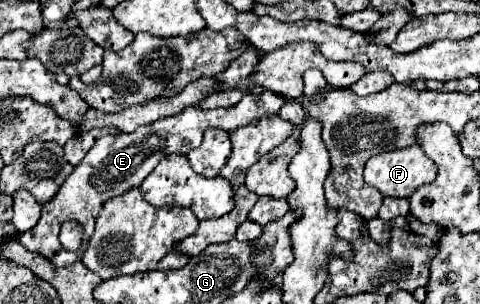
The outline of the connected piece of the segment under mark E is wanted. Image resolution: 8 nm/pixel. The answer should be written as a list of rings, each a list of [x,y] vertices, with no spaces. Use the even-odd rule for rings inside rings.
[[[268,90],[262,94],[246,94],[238,104],[230,108],[216,108],[216,110],[200,110],[196,106],[188,106],[188,110],[182,110],[180,114],[174,114],[172,118],[162,118],[160,122],[152,122],[152,126],[140,126],[140,130],[134,130],[130,134],[108,134],[102,136],[92,150],[84,156],[84,160],[74,168],[72,176],[66,178],[66,182],[60,186],[60,192],[50,200],[46,206],[42,206],[42,216],[38,224],[24,232],[18,234],[18,242],[28,250],[36,252],[44,258],[48,258],[56,268],[72,266],[76,260],[82,258],[84,250],[88,248],[88,240],[94,232],[94,220],[102,208],[102,204],[118,194],[124,194],[132,186],[140,186],[142,180],[154,170],[154,166],[168,154],[188,154],[190,150],[198,148],[202,144],[202,136],[208,128],[220,128],[220,130],[236,130],[240,126],[246,126],[252,120],[258,120],[262,116],[272,116],[278,114],[280,106],[284,106],[286,98],[276,96]],[[68,218],[80,220],[84,224],[84,244],[78,252],[66,252],[60,246],[58,232],[60,224]]]

